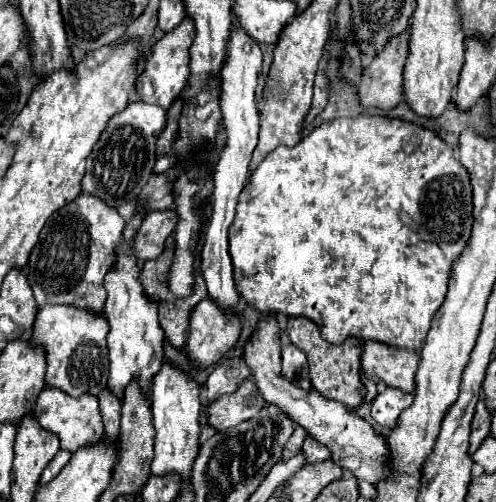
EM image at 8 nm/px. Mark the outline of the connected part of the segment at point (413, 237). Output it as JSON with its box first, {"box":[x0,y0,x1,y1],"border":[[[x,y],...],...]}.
{"box":[229,115,473,351],"border":[[[359,115],[347,119],[325,121],[323,125],[315,127],[305,139],[301,139],[295,147],[277,147],[271,151],[261,165],[251,173],[249,183],[245,185],[237,215],[233,225],[229,227],[229,253],[235,267],[235,285],[241,297],[255,305],[259,311],[265,313],[283,313],[283,315],[303,315],[315,321],[321,329],[321,335],[329,343],[343,343],[349,335],[359,339],[373,339],[385,345],[393,345],[405,351],[421,351],[425,345],[425,337],[431,329],[431,321],[439,311],[441,303],[447,295],[451,265],[463,253],[469,243],[473,227],[473,187],[469,171],[461,165],[455,157],[455,151],[431,129],[421,125],[391,119],[383,115]]]}

